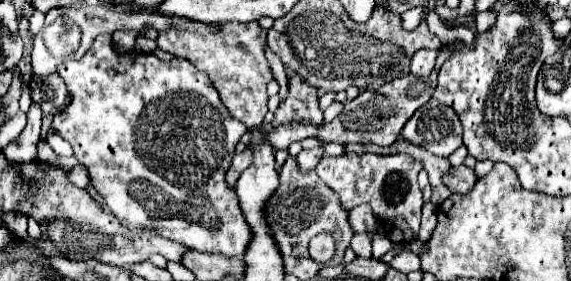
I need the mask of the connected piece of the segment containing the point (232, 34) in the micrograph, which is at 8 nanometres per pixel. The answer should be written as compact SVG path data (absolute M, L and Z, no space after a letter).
M247 22L247 24L221 24L223 32L221 34L213 34L213 36L197 36L191 32L159 32L157 44L159 48L163 48L165 52L177 56L177 58L185 58L189 60L197 70L203 70L209 80L215 84L221 102L227 106L227 110L231 112L233 118L237 118L239 122L243 122L247 128L259 126L267 114L267 84L273 80L271 70L267 68L267 60L265 60L265 40L267 40L267 30L261 30L259 22Z

